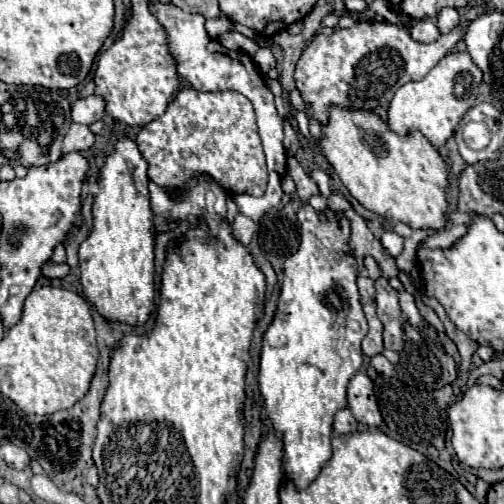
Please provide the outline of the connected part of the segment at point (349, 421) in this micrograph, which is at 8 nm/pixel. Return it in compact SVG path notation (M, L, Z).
M348 407L340 409L336 415L334 415L334 433L342 435L342 433L352 433L358 429L358 423L354 419L354 415L350 413Z

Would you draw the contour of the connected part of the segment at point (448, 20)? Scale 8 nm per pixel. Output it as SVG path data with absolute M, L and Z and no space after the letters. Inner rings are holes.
M444 7L444 9L438 13L438 17L436 17L436 25L438 25L438 29L440 29L442 33L452 31L458 23L460 23L460 15L458 15L458 11L452 9L452 7Z

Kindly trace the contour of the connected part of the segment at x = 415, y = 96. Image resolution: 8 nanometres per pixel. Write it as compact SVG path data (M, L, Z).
M468 51L448 53L438 65L430 69L430 73L424 79L410 81L396 91L388 107L388 125L392 131L400 135L416 129L434 147L442 147L446 139L452 137L464 113L476 103L482 83L484 83L482 71L474 65Z

